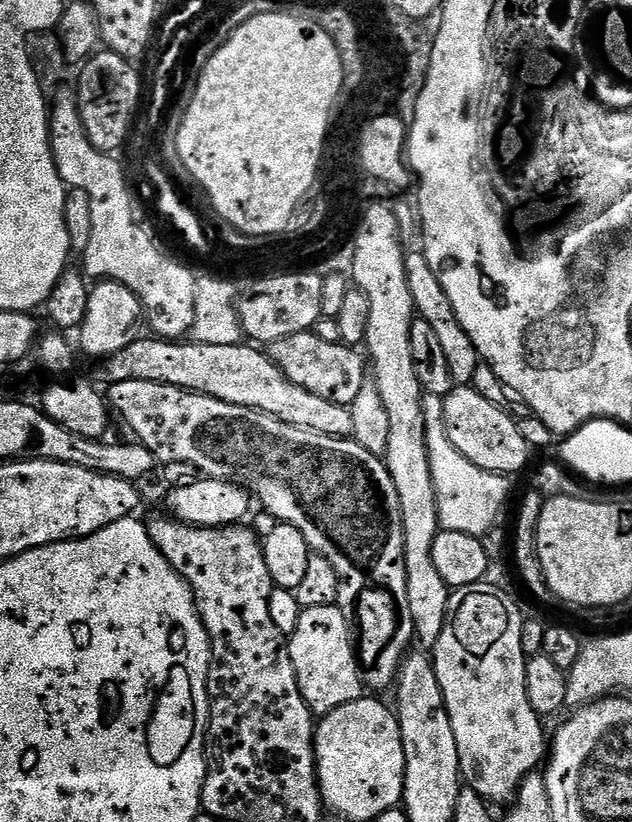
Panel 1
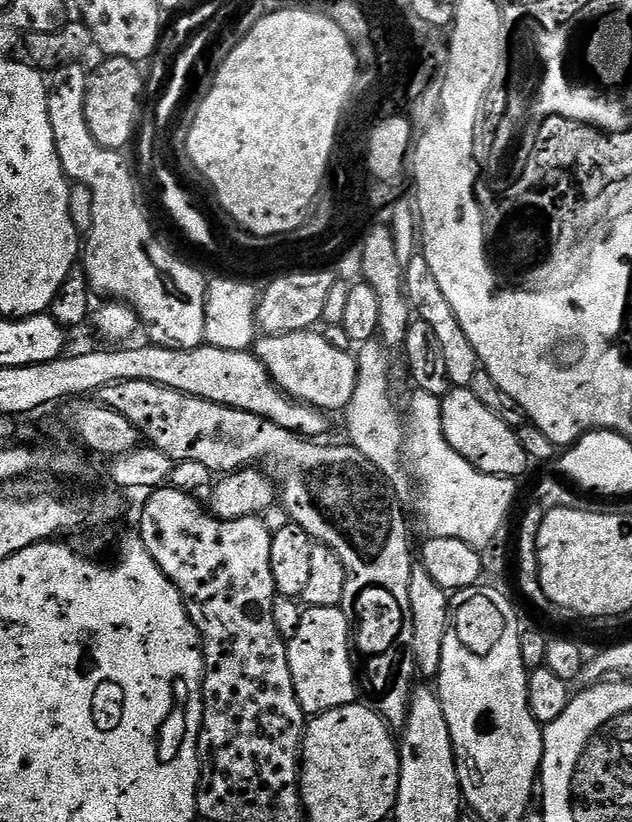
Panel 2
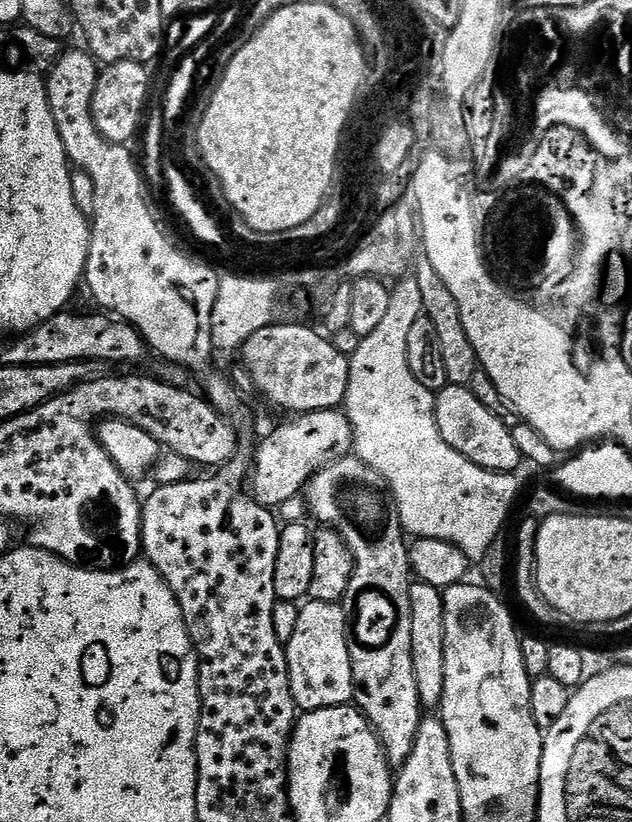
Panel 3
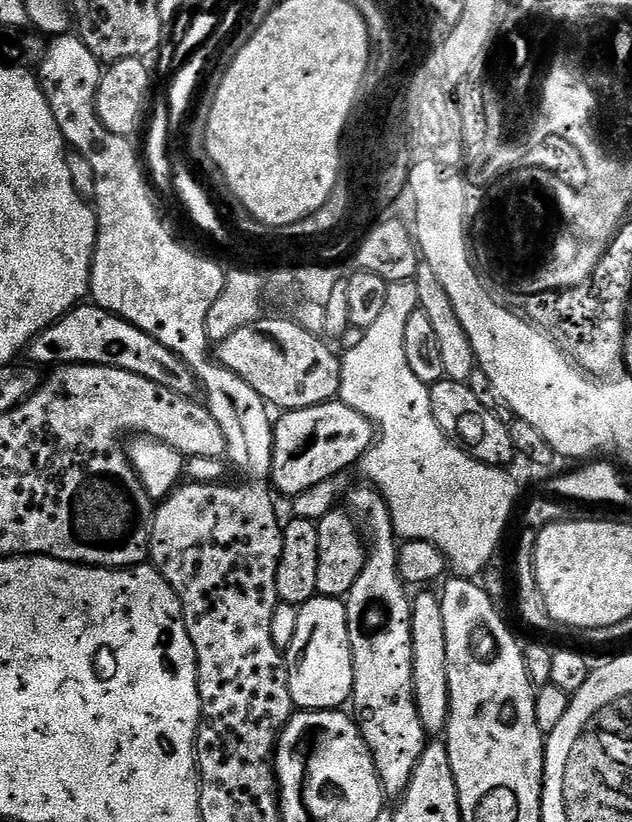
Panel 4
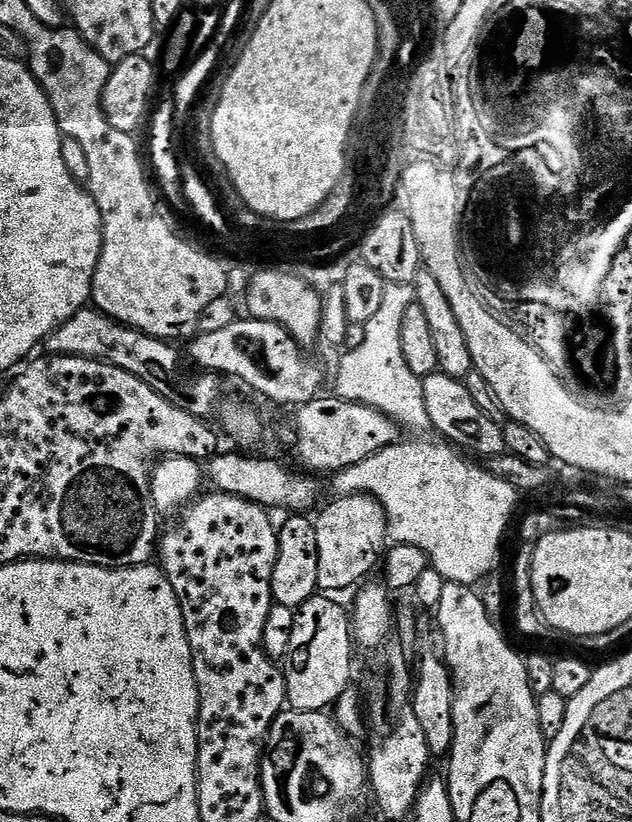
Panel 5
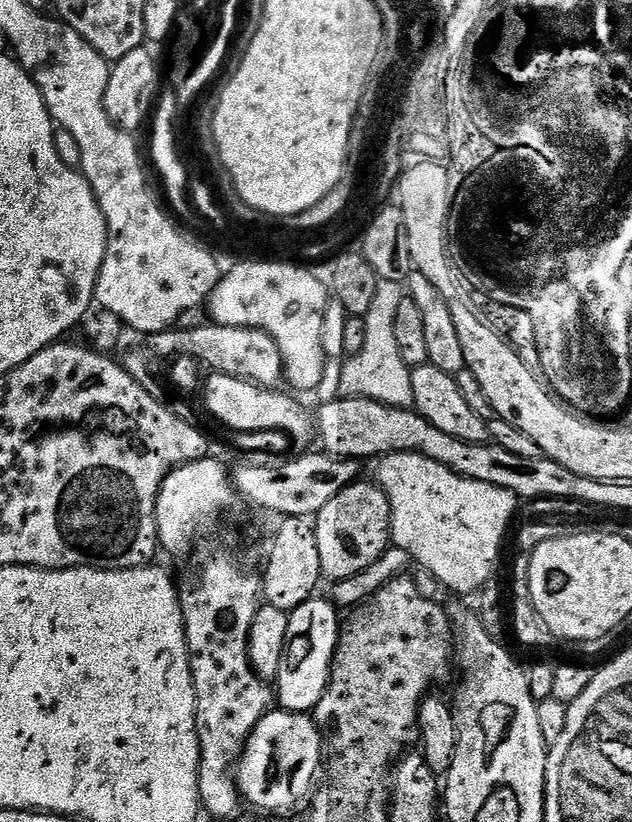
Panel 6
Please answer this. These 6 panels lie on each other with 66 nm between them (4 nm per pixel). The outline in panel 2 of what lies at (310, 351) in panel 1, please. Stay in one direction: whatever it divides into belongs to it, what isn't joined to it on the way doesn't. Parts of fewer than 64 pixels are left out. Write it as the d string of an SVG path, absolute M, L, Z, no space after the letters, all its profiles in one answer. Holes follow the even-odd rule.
M316 330L261 335L256 340L256 357L266 366L274 382L293 400L311 404L329 414L343 413L354 398L358 386L356 356L349 350L338 350L327 335Z

